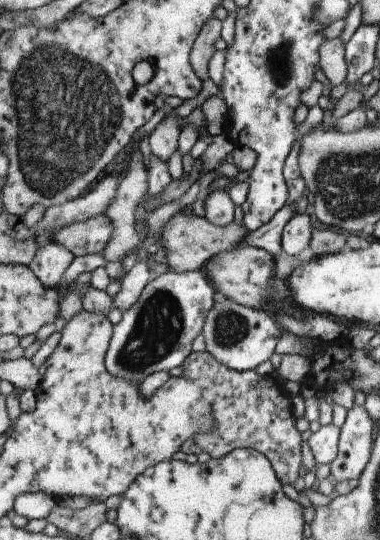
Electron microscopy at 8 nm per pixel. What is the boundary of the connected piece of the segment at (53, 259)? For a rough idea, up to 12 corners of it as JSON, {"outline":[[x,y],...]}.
{"outline":[[53,242],[29,268],[47,288],[57,288],[73,266],[73,250]]}

